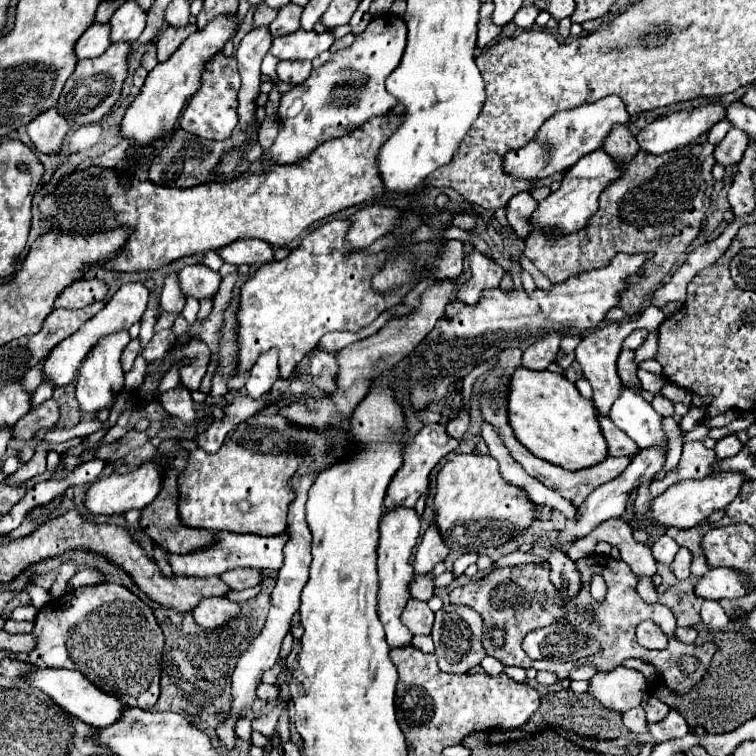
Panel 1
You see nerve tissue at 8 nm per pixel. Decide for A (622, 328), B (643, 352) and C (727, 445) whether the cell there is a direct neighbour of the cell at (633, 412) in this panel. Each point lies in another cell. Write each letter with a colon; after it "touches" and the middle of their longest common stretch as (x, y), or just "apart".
A: touches (614, 401)
B: apart
C: apart

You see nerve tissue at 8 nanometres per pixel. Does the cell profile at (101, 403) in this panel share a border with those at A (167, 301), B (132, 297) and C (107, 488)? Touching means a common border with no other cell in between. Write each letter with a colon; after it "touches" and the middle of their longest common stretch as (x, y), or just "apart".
A: apart
B: touches (94, 346)
C: apart

